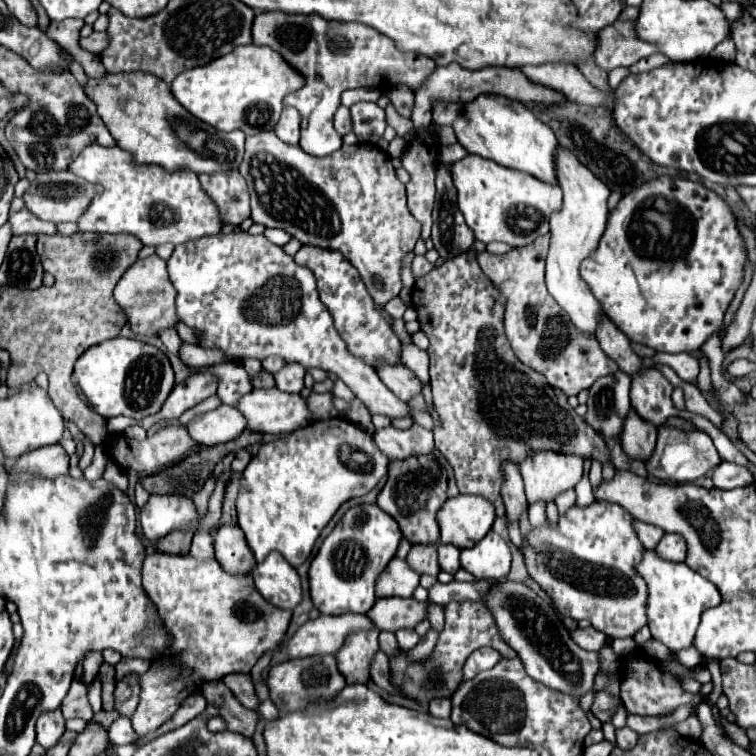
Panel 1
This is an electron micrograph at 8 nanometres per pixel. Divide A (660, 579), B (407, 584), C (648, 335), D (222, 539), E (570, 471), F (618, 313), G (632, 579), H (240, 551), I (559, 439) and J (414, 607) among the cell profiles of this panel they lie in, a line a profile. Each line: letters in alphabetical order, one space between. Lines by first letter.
A
B
C F
D H
E
G
I
J

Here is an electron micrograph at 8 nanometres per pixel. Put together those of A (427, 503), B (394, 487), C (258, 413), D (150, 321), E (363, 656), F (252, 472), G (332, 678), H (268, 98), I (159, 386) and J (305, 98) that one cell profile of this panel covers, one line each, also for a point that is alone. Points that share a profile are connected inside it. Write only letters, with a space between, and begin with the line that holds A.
A B
C
D
E
F
G
H
I
J

